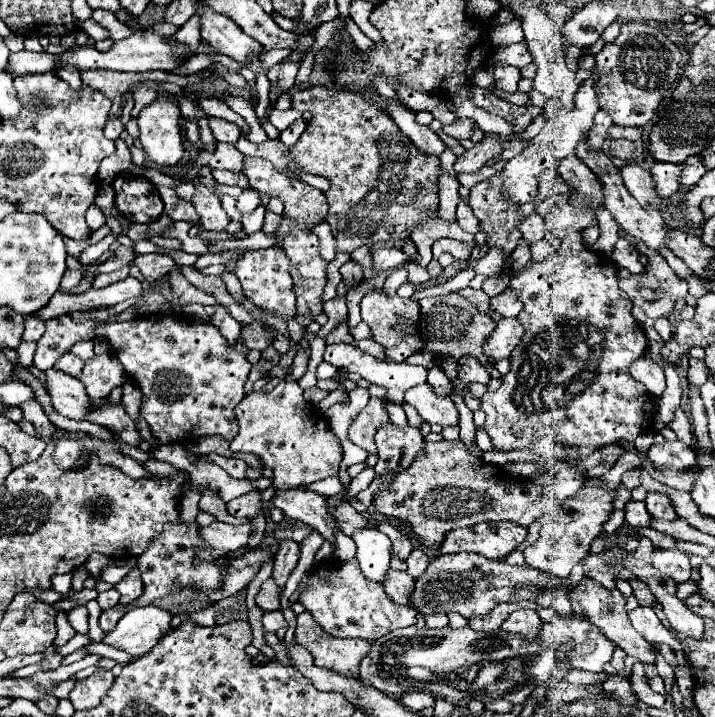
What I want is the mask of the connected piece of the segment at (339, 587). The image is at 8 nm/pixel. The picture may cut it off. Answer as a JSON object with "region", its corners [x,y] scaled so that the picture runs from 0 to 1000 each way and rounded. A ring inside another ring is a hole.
{"region":[[[497,780],[466,791],[460,799],[460,810],[443,808],[443,791],[441,791],[427,827],[421,827],[418,833],[418,841],[424,841],[427,849],[438,852],[435,858],[449,872],[449,877],[455,877],[455,883],[466,888],[494,888],[522,894],[524,888],[533,888],[550,877],[583,869],[583,852],[578,847],[550,844],[533,816],[516,810],[513,805],[505,805],[505,794],[499,794]]]}

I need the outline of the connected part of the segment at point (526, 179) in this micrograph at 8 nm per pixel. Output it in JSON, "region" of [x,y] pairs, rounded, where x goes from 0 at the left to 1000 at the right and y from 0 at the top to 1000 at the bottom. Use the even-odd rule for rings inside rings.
{"region":[[[829,99],[824,110],[818,110],[807,130],[804,130],[804,149],[801,152],[785,152],[782,160],[765,169],[765,174],[757,180],[757,185],[740,197],[740,202],[717,219],[706,236],[703,236],[703,275],[715,278],[717,283],[737,283],[751,275],[751,250],[754,241],[776,233],[787,219],[801,216],[810,197],[824,191],[824,180],[829,174],[829,160],[838,155],[838,141],[835,141],[835,102]]]}

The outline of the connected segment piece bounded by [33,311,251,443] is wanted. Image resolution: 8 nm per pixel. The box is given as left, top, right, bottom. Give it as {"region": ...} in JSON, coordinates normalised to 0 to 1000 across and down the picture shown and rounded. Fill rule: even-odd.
{"region":[[[228,434],[228,437],[222,437],[222,439],[203,439],[203,442],[192,442],[192,445],[183,445],[183,448],[175,448],[175,450],[136,450],[136,462],[133,462],[133,448],[122,448],[122,450],[102,450],[99,448],[99,442],[83,442],[83,445],[69,445],[66,450],[66,462],[63,462],[63,467],[52,476],[52,490],[49,490],[49,503],[46,503],[46,509],[55,515],[55,517],[63,517],[63,515],[69,515],[69,512],[74,512],[77,509],[77,503],[88,495],[88,492],[94,492],[99,484],[102,484],[102,478],[105,476],[110,476],[110,473],[130,473],[133,467],[136,470],[147,470],[152,478],[155,478],[155,487],[158,487],[158,492],[161,492],[161,498],[172,506],[172,512],[175,512],[175,517],[186,526],[186,531],[194,537],[194,543],[200,545],[200,562],[197,562],[197,579],[200,579],[200,584],[208,590],[208,596],[211,596],[211,604],[214,604],[214,609],[231,609],[231,612],[225,612],[228,618],[262,618],[262,615],[267,615],[267,609],[290,609],[290,607],[306,607],[306,609],[312,609],[315,615],[326,615],[326,609],[331,607],[331,584],[329,584],[329,576],[326,576],[326,568],[334,562],[334,554],[340,554],[343,551],[343,545],[340,545],[340,537],[343,537],[343,531],[345,531],[345,523],[348,523],[348,515],[351,515],[351,506],[345,503],[345,492],[348,492],[348,487],[334,476],[334,478],[329,478],[329,481],[323,481],[309,464],[306,464],[306,459],[301,456],[301,453],[295,453],[295,450],[278,450],[278,448],[273,448],[273,445],[264,445],[262,439],[256,439],[256,437],[250,437],[248,442],[242,439],[242,437],[234,437],[234,434]]]}

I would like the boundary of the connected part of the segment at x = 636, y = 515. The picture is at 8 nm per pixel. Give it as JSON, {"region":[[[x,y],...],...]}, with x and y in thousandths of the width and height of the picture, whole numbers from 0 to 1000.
{"region":[[[880,699],[874,704],[874,727],[883,732],[883,735],[908,735],[910,732],[910,724],[908,721],[908,713],[902,710],[902,702],[899,699]]]}

